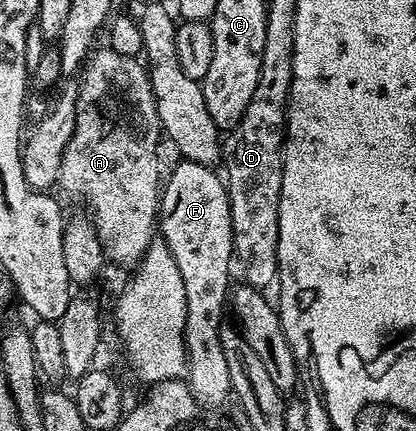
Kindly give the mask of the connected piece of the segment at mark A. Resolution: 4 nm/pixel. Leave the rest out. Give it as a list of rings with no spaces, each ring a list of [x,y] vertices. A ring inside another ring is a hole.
[[[109,47],[102,49],[95,48],[85,60],[84,68],[81,70],[80,78],[82,82],[77,82],[78,102],[76,103],[75,130],[72,131],[71,141],[64,147],[63,159],[60,163],[58,181],[60,185],[67,189],[74,197],[83,197],[86,200],[88,216],[94,223],[94,230],[98,232],[98,239],[102,244],[102,252],[107,258],[110,257],[118,265],[137,266],[141,256],[156,235],[156,220],[160,215],[160,177],[158,181],[158,137],[163,136],[162,126],[158,123],[158,108],[154,102],[154,96],[150,90],[150,79],[147,70],[141,60],[116,55]]]

